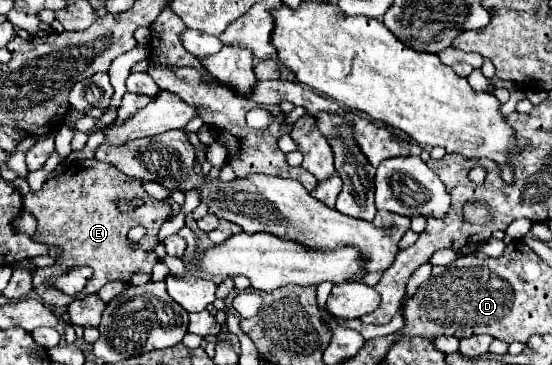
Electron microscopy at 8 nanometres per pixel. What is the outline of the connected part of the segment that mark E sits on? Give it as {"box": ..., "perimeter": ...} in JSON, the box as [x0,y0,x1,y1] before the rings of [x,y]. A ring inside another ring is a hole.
{"box":[23,159,173,295],"perimeter":[[[97,159],[75,161],[59,177],[49,179],[41,191],[23,195],[23,209],[37,217],[35,241],[63,247],[63,257],[57,261],[59,265],[87,265],[93,269],[93,279],[85,285],[81,295],[97,293],[105,283],[115,279],[139,285],[141,277],[137,275],[151,275],[153,265],[159,261],[153,251],[159,245],[157,233],[173,215],[169,203],[159,203],[145,193],[141,179],[131,179],[117,167],[111,167],[111,163]],[[131,199],[141,199],[143,205],[125,213],[119,211],[117,203]],[[135,225],[143,225],[147,235],[143,241],[129,245],[127,233]]]}

